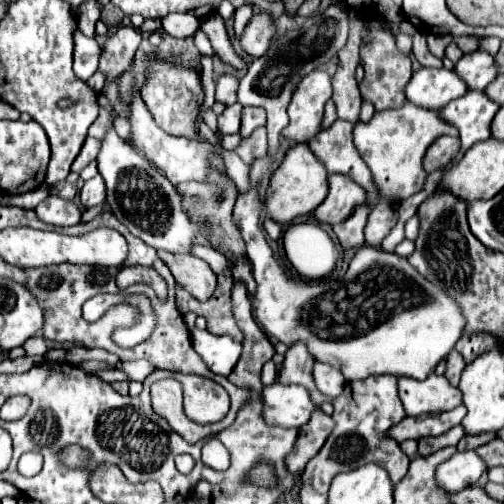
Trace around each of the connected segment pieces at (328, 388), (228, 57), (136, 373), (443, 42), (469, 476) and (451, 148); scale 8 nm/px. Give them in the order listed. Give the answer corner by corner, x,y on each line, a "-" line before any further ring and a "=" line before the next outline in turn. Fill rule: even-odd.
315,362
313,366
313,380
317,384
317,388
327,394
327,396
339,396
343,386
345,386
345,378
343,374
339,374
339,370
335,370
335,366
327,366
323,362
=
213,14
213,16
207,16
201,20
201,30
209,36
211,44
213,44
213,50
217,56
221,56
223,62
231,64
233,68
247,68
247,62
241,60
231,44
229,44
229,36
227,36
227,30
225,30
225,20
219,16
219,14
=
131,360
131,362
119,362
117,364
121,370
125,370
125,374
131,378
131,380
145,380
151,372
153,372
153,366
151,362
145,362
145,360
=
427,36
427,44
429,44
429,50
442,59
445,55
445,48
451,44
451,36
=
463,450
437,468
437,484
447,492
457,492
475,484
487,472
487,462
475,450
=
443,136
443,138
437,138
427,154
425,154
425,160
423,160
423,166
425,166
425,172
433,172
441,166
445,166
447,162
451,162
461,150
461,142
459,138
453,138
453,136

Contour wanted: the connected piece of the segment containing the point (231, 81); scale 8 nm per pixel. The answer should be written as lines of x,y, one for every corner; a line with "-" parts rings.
221,74
215,82
215,88
217,88
215,98
219,102
223,102
225,106
235,104
237,102
237,86
239,86
239,78
235,78
231,74

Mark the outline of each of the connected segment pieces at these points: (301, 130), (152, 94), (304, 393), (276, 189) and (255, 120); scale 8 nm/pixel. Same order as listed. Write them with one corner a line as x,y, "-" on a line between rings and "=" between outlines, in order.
313,70
297,86
289,104
289,126
283,130
283,138
293,142
309,142
321,126
323,108
333,96
331,76
323,70
=
157,62
151,72
151,80
143,86
143,102
151,110
157,126
171,136
193,136
193,122
203,104
201,76
193,70
181,70
167,62
=
279,382
263,388
263,416
267,424
285,426
285,428
301,428
309,422
315,412
315,404
311,402
311,394
303,386
283,386
=
295,144
289,148
289,152
285,154
281,166
275,170
275,174
271,176
269,182
269,190
267,190
267,214
269,218
273,218
279,224
287,224
297,216
305,216
315,212
315,208
325,200
327,190
329,190
329,172
323,166
323,162
319,162
319,158
315,158
315,154
311,152
311,148
307,144
=
243,108
243,116
241,116
241,136
247,138
251,136
251,132
257,126
265,124
265,110
263,108

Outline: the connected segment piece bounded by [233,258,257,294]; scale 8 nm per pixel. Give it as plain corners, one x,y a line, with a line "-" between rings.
236,259
235,269
233,271
233,278
235,280
242,280
246,283
246,288
249,294
254,294
256,290
256,282
251,274
250,264
247,259

